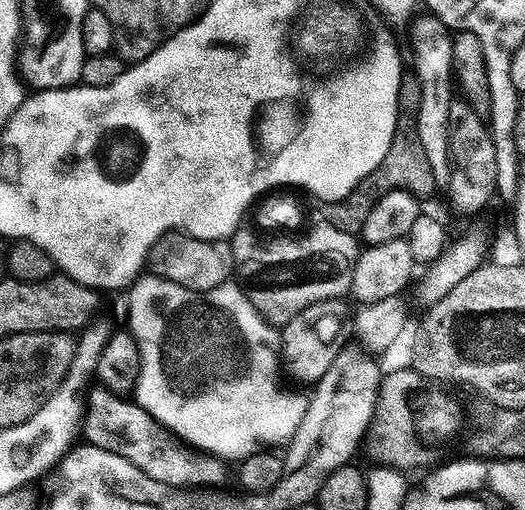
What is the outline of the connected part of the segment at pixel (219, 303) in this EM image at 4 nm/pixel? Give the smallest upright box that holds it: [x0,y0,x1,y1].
[125,273,308,461]

